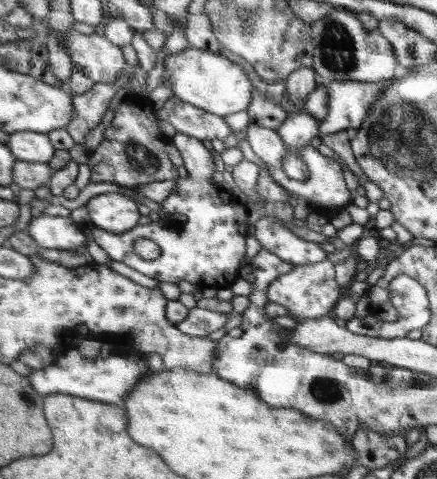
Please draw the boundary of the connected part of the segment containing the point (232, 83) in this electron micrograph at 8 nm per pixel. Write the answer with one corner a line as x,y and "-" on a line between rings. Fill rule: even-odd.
187,46
181,52
166,55
163,66
163,77
171,83
174,96
220,117
244,111
252,99
252,83
244,69
221,53

